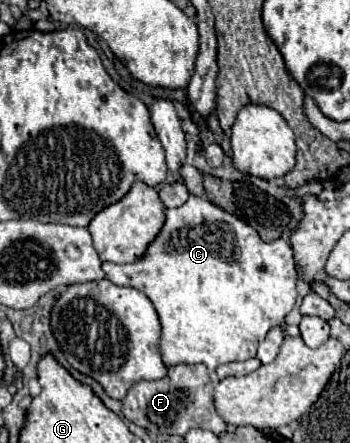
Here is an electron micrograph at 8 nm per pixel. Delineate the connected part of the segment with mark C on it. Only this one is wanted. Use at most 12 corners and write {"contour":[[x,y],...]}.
{"contour":[[198,196],[106,262],[166,366],[254,358],[298,296],[290,244]]}

